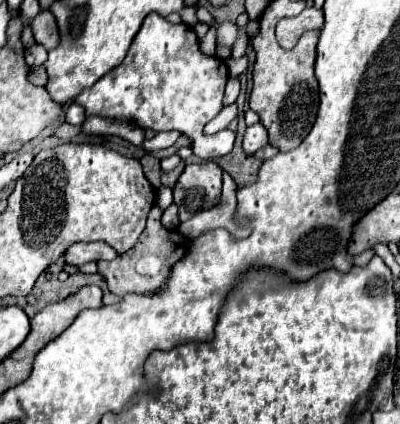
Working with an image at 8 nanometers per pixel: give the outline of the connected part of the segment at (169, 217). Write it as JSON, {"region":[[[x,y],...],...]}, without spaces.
{"region":[[[170,205],[170,207],[164,211],[164,215],[162,215],[162,225],[166,225],[168,229],[174,229],[174,227],[180,225],[180,221],[178,221],[178,209],[176,209],[174,205]]]}

